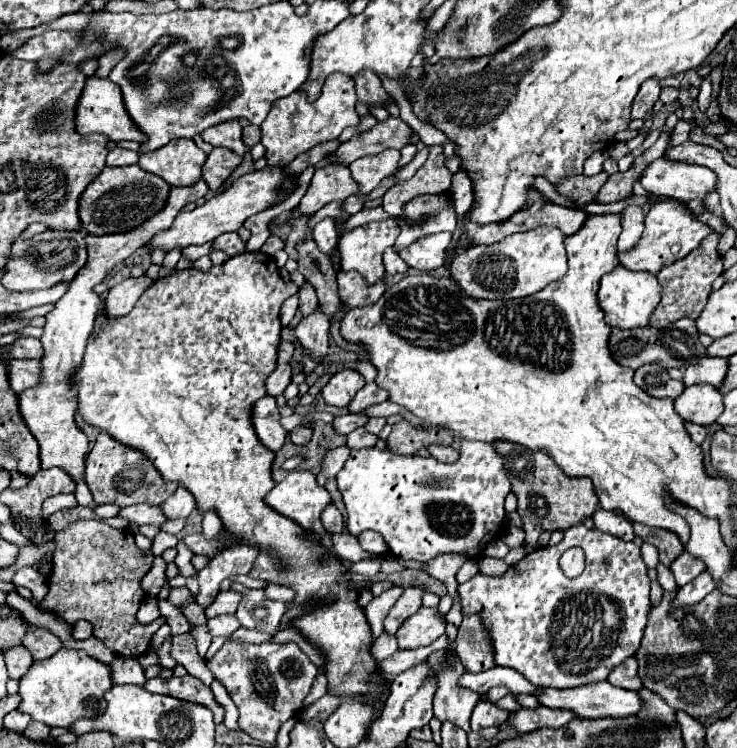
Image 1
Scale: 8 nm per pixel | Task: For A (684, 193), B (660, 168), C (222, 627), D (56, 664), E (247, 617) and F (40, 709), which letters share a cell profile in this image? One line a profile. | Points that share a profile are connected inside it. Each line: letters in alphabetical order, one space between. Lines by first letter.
A B
C
D F
E

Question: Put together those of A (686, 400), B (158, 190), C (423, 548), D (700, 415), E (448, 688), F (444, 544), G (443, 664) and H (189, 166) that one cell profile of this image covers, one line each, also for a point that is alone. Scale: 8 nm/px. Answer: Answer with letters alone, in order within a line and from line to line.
A D
B
C F
E G
H

